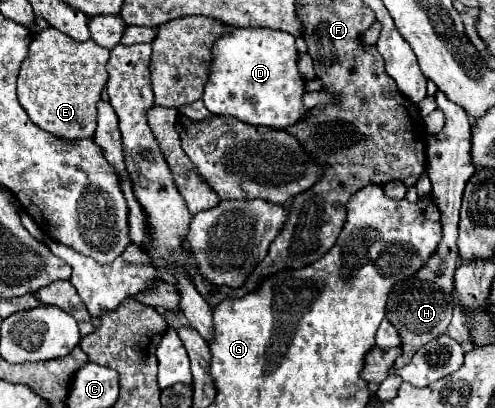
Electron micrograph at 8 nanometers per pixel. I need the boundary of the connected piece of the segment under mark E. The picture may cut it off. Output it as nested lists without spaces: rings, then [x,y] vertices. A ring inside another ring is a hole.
[[[46,28],[34,36],[28,56],[22,62],[18,102],[36,126],[58,138],[92,138],[96,130],[96,104],[108,80],[108,58],[110,52],[92,40],[78,42],[56,28]]]

